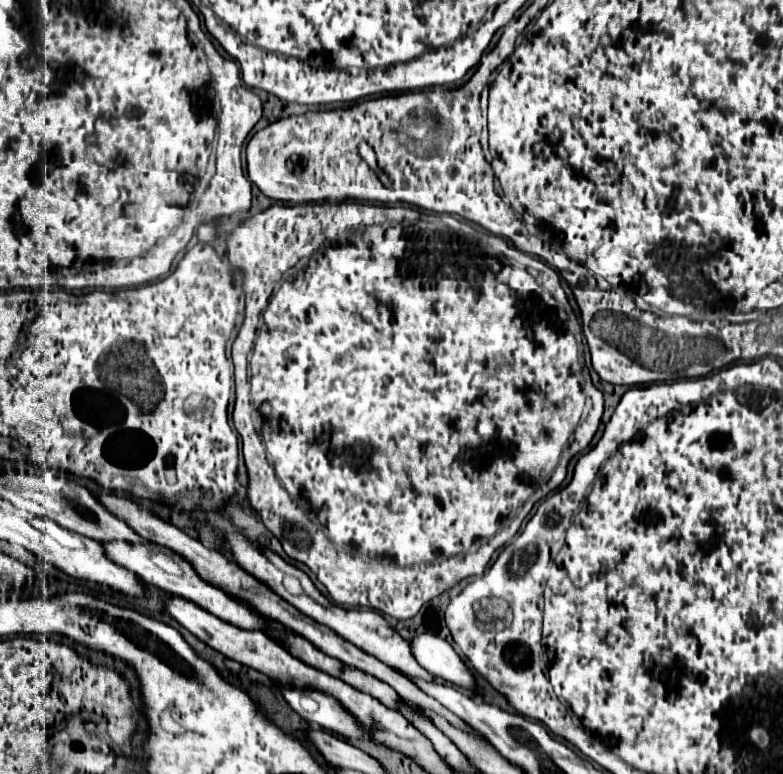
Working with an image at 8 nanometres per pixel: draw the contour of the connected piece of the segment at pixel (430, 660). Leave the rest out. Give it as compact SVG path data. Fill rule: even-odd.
M421 633L411 639L411 653L415 661L433 677L475 691L473 675L467 671L465 663L459 659L455 649L445 639L431 633Z

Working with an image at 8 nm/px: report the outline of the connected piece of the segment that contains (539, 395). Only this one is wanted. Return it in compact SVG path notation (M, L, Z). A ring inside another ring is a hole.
M363 201L299 203L299 205L277 205L275 203L275 205L271 205L269 209L257 213L257 215L245 217L239 227L235 227L231 233L227 233L227 255L229 255L229 261L233 265L241 267L243 273L245 273L245 281L243 281L243 287L245 287L245 321L243 321L243 327L241 327L237 339L233 342L231 357L234 366L234 381L237 385L237 403L234 405L233 423L236 431L239 431L239 435L241 435L242 453L245 457L247 471L249 471L249 501L251 501L251 507L261 517L261 521L265 523L265 527L281 541L283 551L291 559L305 563L317 575L317 579L327 587L331 599L341 607L351 607L351 609L369 607L369 609L377 609L385 615L391 615L395 619L411 619L419 613L419 609L427 601L431 601L433 597L451 589L459 581L463 581L467 577L483 575L491 555L497 549L501 549L519 531L521 521L529 515L533 503L537 503L539 499L548 496L560 487L565 475L567 475L567 465L573 459L573 455L583 451L591 443L593 435L599 429L601 415L603 415L603 395L595 387L591 387L595 397L587 395L589 389L585 391L583 367L581 367L581 361L579 361L579 341L577 341L581 337L581 325L579 325L579 321L577 321L577 317L575 317L575 313L573 313L573 309L567 301L565 291L561 289L559 273L553 267L547 267L545 263L541 263L539 259L519 251L517 247L507 245L507 241L503 241L501 237L497 237L497 235L493 235L485 229L477 229L469 223L463 223L463 221L451 217L451 215L421 213L417 209L399 207L399 205L387 207L387 205L371 205L371 203L363 203ZM541 279L549 279L553 289L557 289L557 295L553 293L553 289L547 289L541 283Z

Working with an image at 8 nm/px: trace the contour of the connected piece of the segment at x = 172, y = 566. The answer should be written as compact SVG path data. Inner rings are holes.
M103 543L103 547L105 547L105 553L109 555L109 559L113 559L115 563L121 563L123 567L129 567L129 571L137 573L147 585L153 585L153 587L165 591L167 595L197 603L201 609L213 613L215 617L223 619L225 623L231 623L239 629L245 629L245 631L265 631L267 629L267 623L261 615L255 615L247 605L233 601L223 591L217 591L217 587L211 587L209 583L205 583L185 559L181 559L177 553L169 551L167 547L159 547L157 543L145 543L145 545Z

